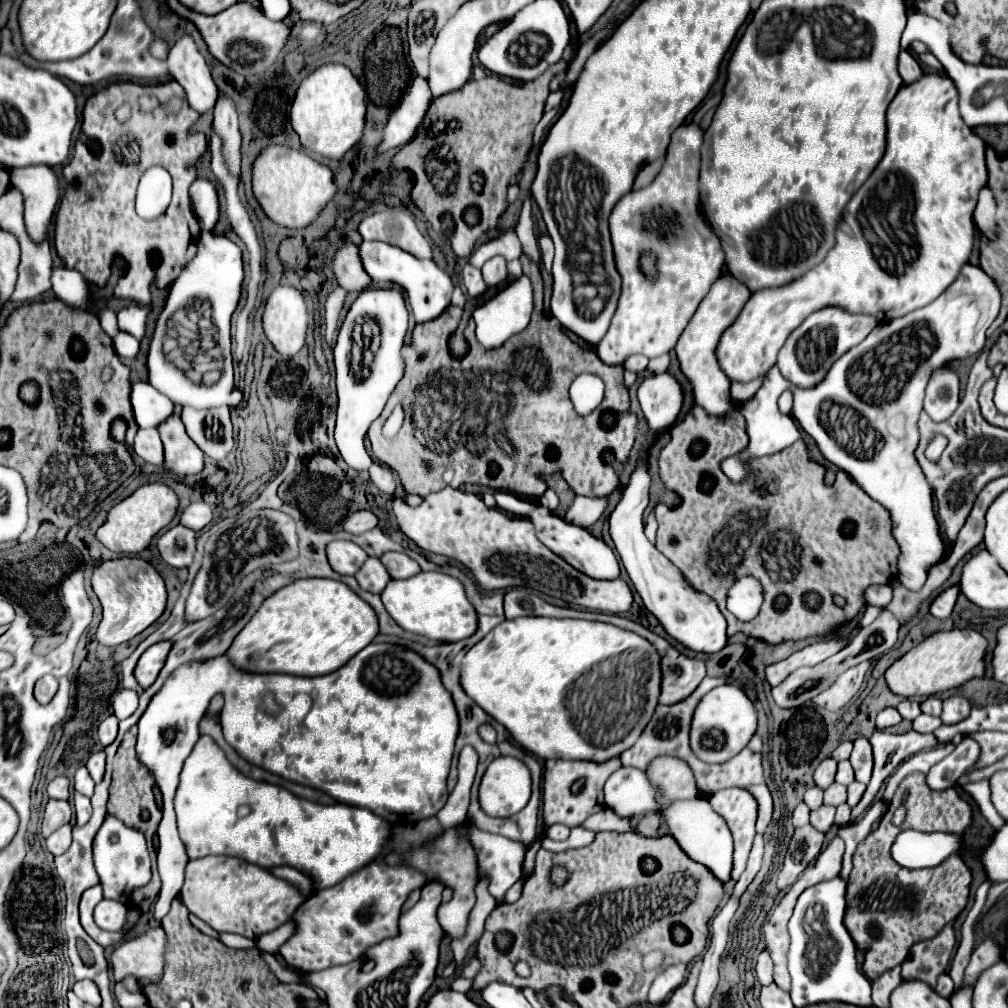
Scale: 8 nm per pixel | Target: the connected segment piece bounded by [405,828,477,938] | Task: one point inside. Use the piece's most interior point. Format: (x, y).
(451, 860)

